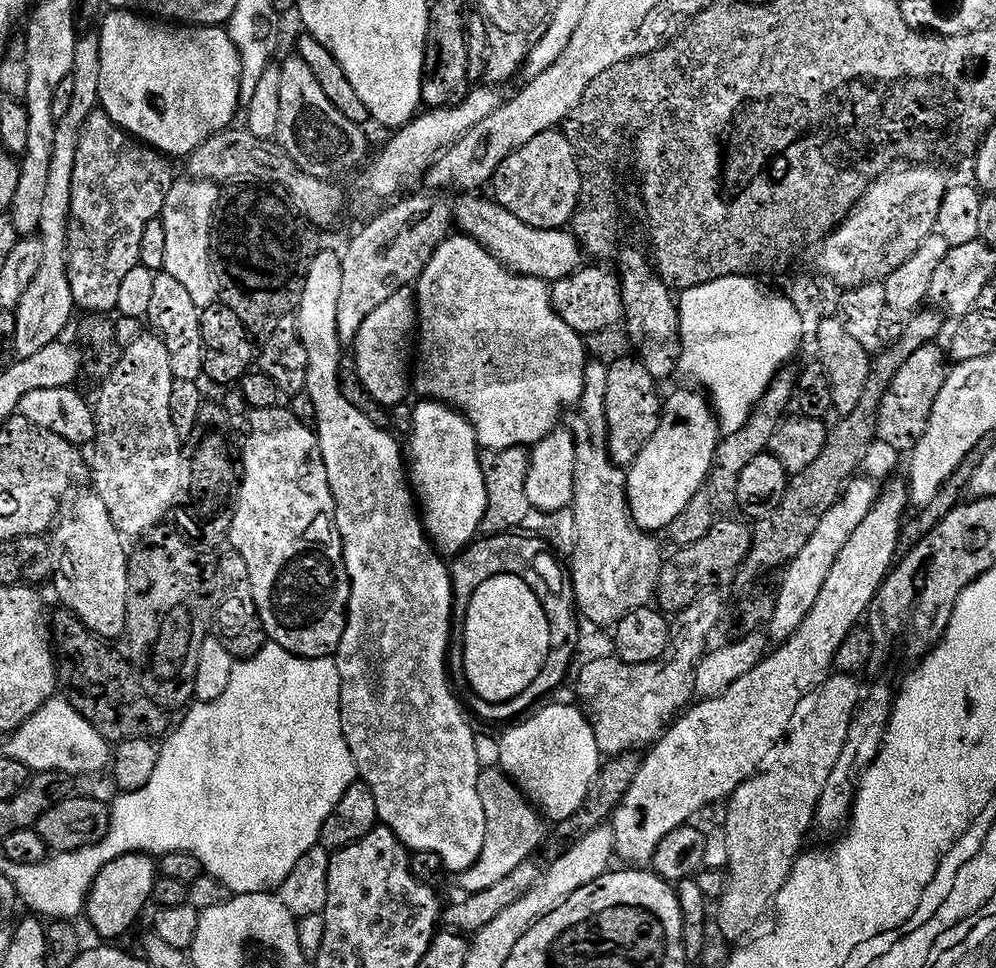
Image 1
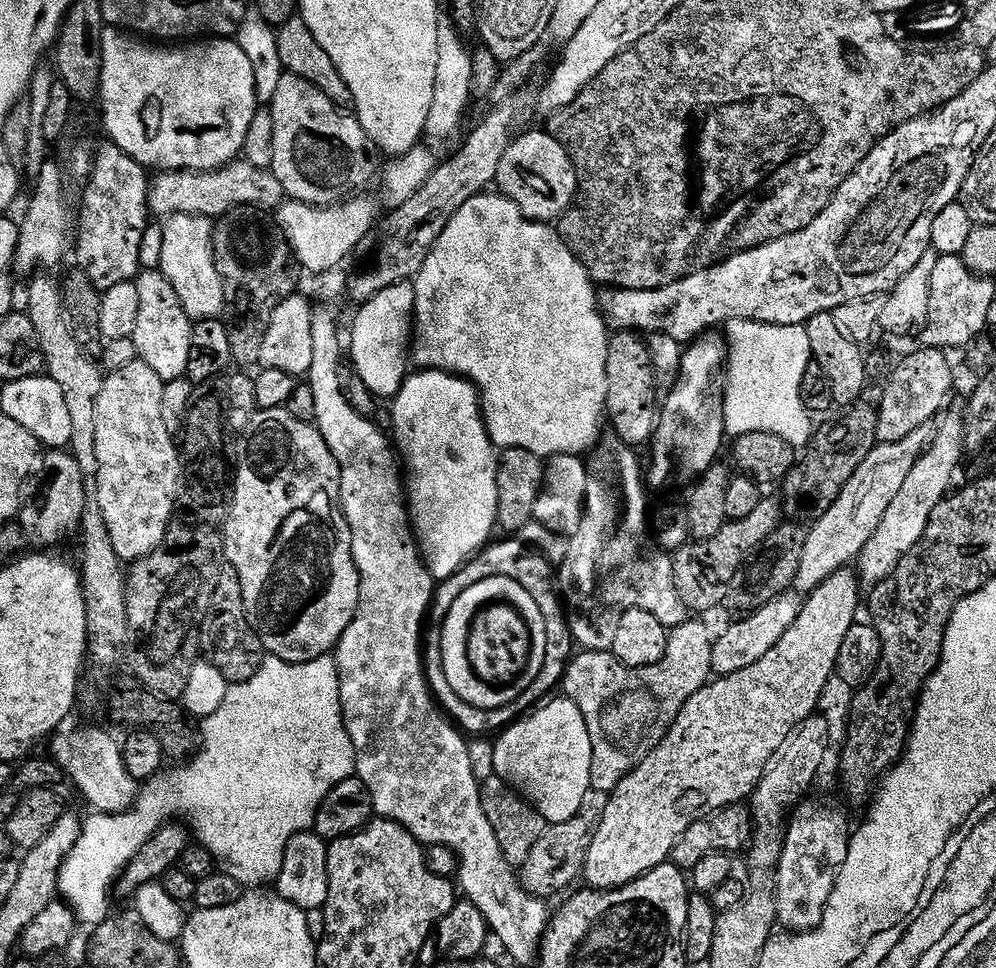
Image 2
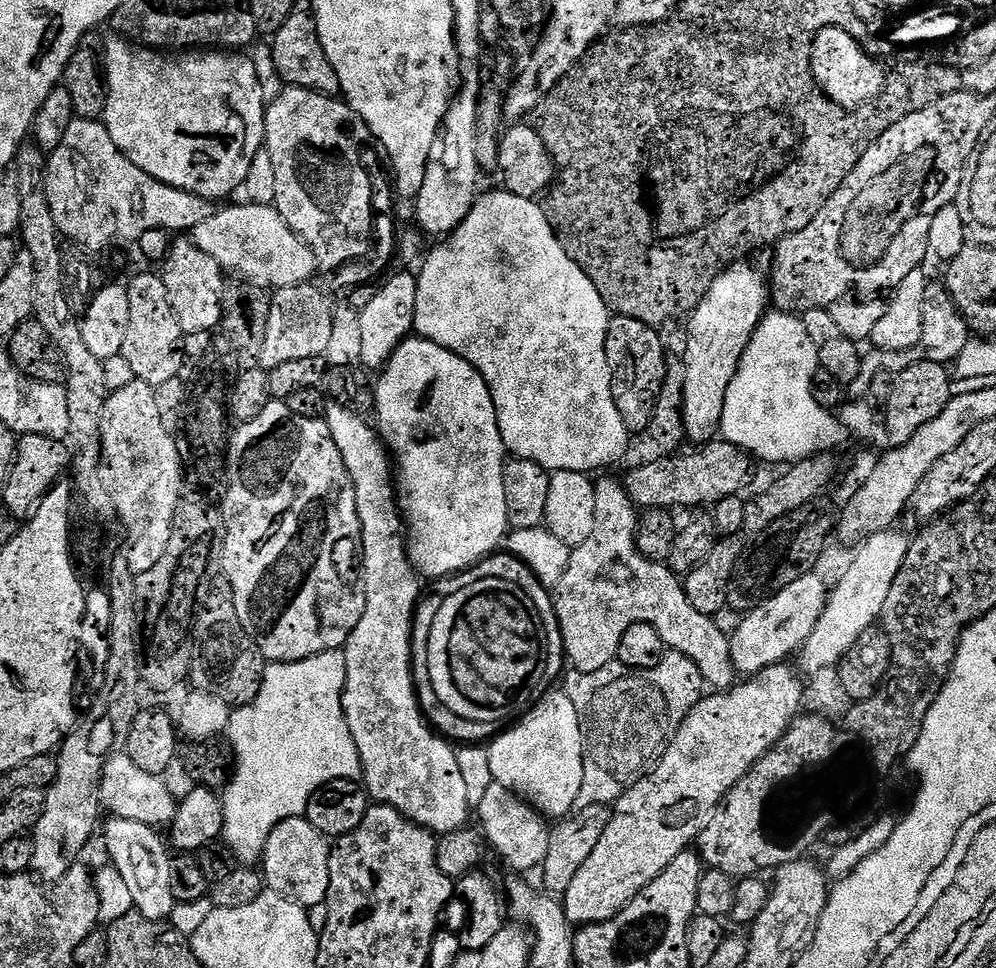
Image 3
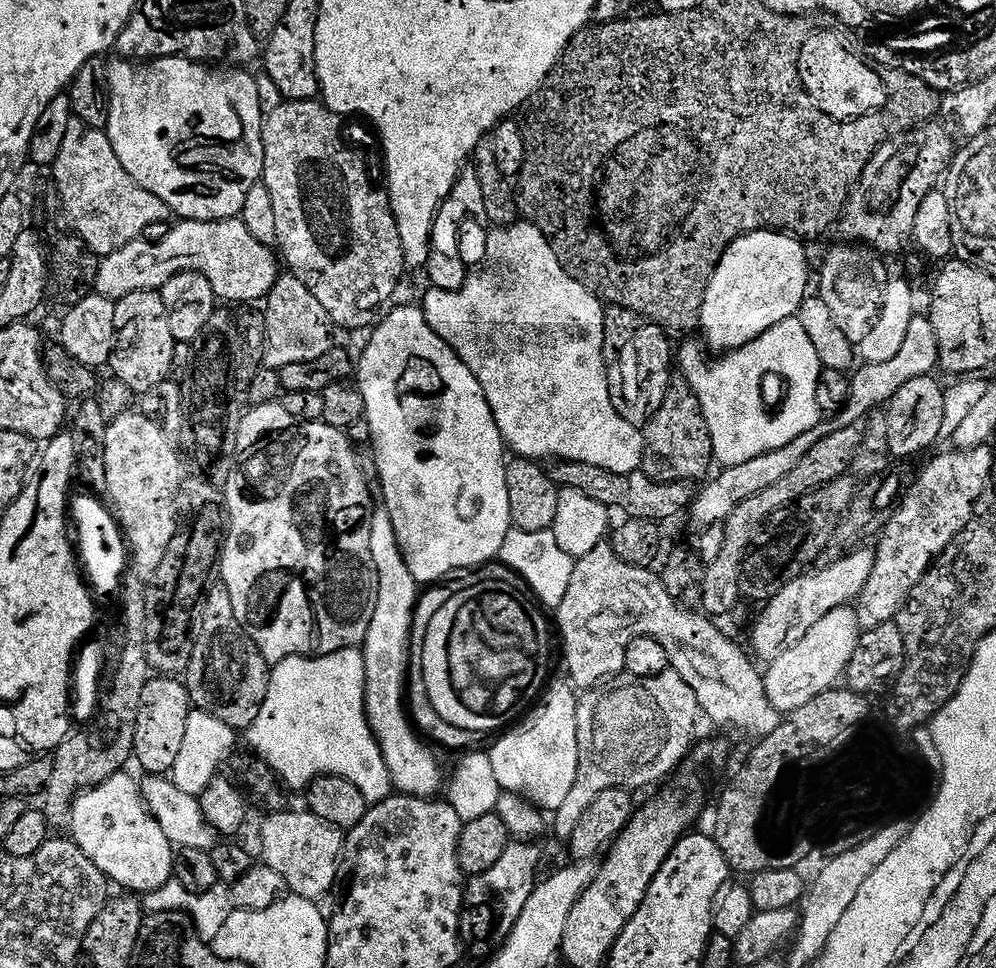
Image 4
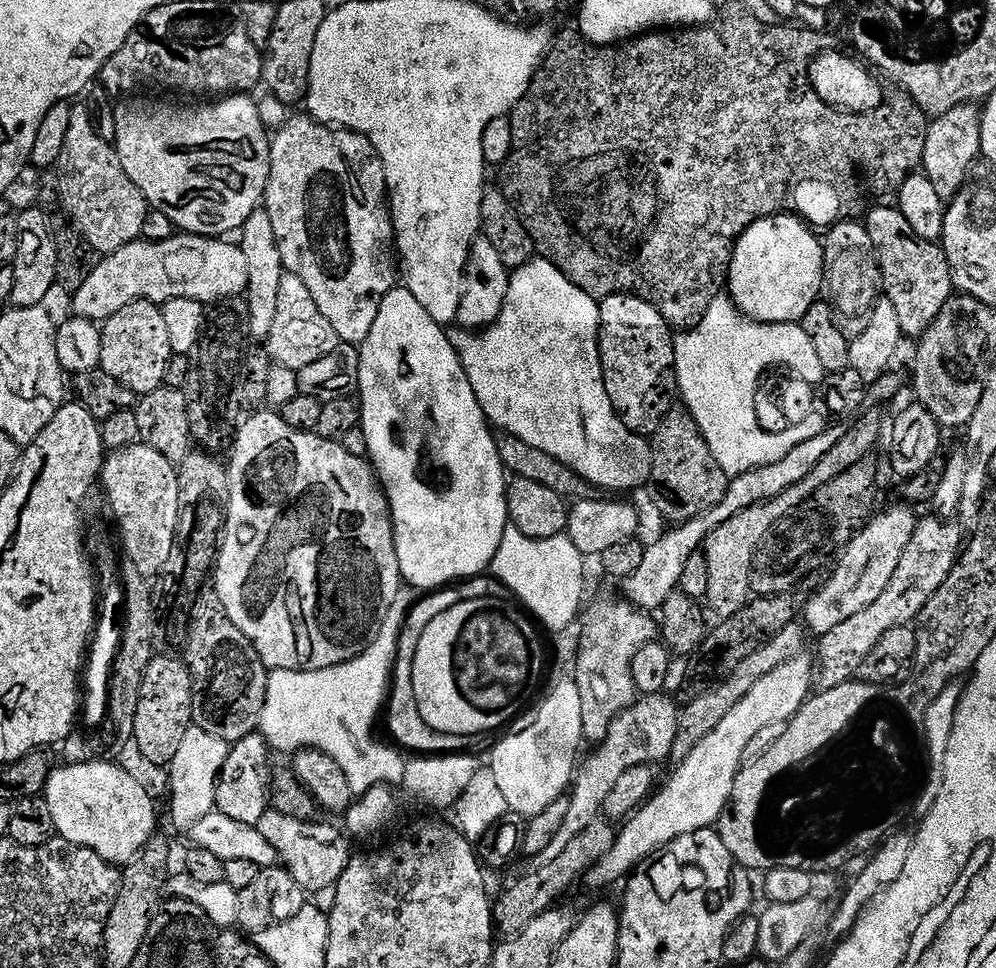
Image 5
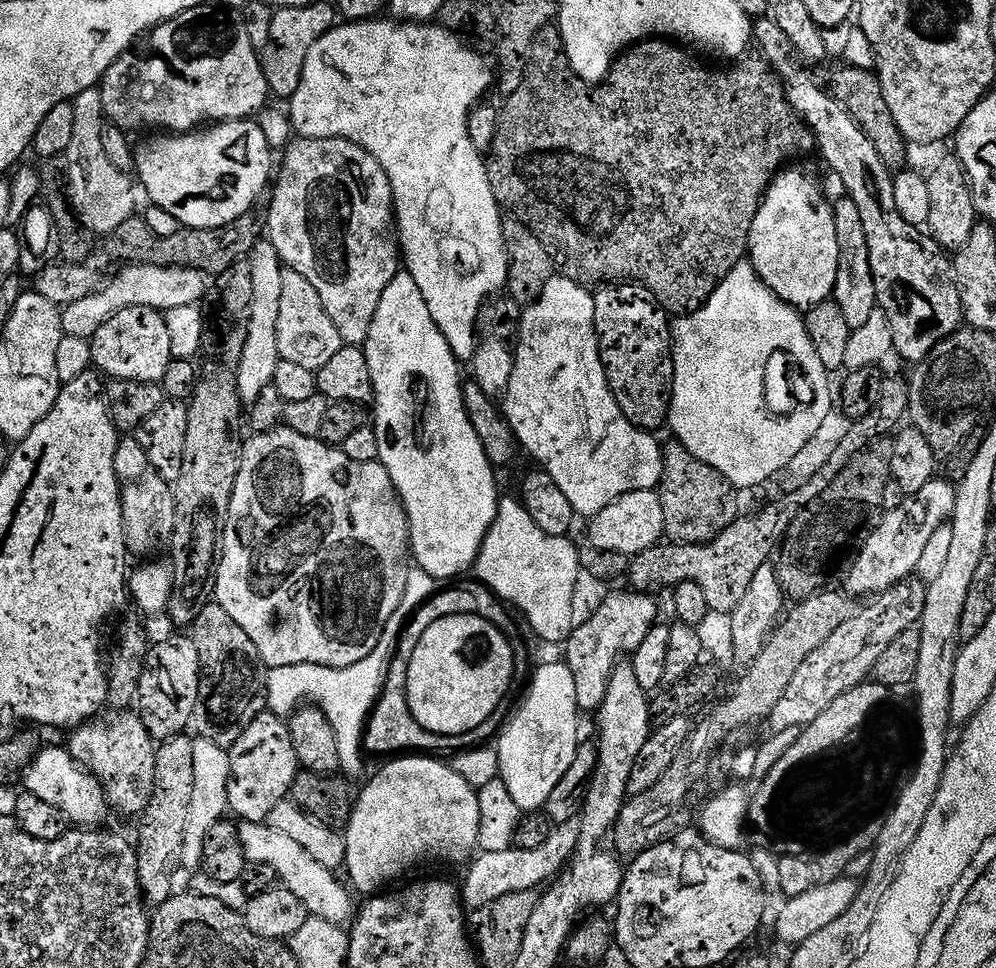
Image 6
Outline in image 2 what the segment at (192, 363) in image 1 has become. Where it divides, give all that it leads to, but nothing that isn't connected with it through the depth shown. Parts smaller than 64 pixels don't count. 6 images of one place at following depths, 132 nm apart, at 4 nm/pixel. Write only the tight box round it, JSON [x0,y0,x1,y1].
[132,270,193,382]

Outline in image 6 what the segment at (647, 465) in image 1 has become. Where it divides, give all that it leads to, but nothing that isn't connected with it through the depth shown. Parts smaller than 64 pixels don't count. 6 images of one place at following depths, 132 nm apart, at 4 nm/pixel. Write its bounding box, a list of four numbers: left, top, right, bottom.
[748,168,838,314]

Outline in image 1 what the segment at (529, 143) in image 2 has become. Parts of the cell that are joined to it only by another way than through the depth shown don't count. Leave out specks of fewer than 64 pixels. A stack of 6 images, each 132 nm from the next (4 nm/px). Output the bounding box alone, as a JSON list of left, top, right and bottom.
[490,130,582,228]

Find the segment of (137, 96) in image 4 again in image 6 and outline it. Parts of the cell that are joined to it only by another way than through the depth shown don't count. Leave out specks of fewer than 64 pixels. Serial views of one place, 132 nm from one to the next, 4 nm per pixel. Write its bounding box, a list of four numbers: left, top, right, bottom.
[134,118,274,230]

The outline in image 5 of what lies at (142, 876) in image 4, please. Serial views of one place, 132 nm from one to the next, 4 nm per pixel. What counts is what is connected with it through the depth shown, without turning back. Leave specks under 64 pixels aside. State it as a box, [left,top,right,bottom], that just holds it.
[42,758,157,866]

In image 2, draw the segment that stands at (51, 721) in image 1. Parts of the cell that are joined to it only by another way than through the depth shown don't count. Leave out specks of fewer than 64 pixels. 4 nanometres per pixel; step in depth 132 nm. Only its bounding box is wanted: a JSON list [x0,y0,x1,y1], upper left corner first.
[50,728,138,813]

